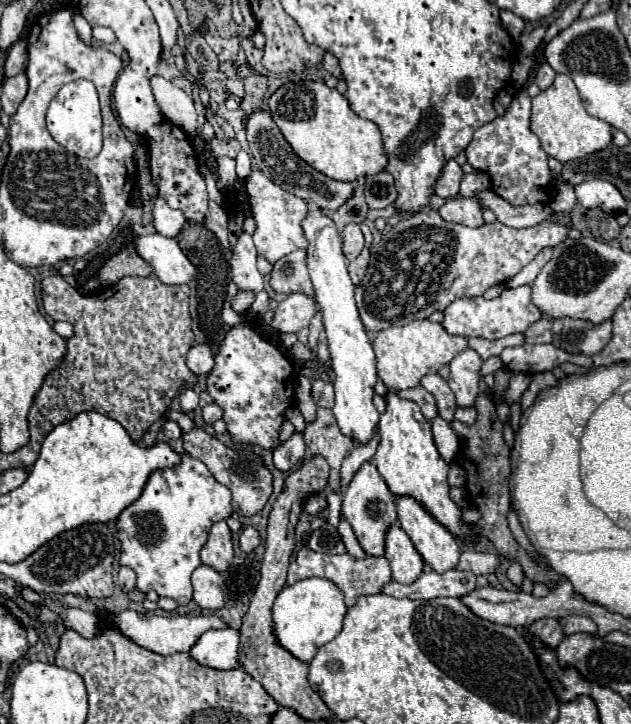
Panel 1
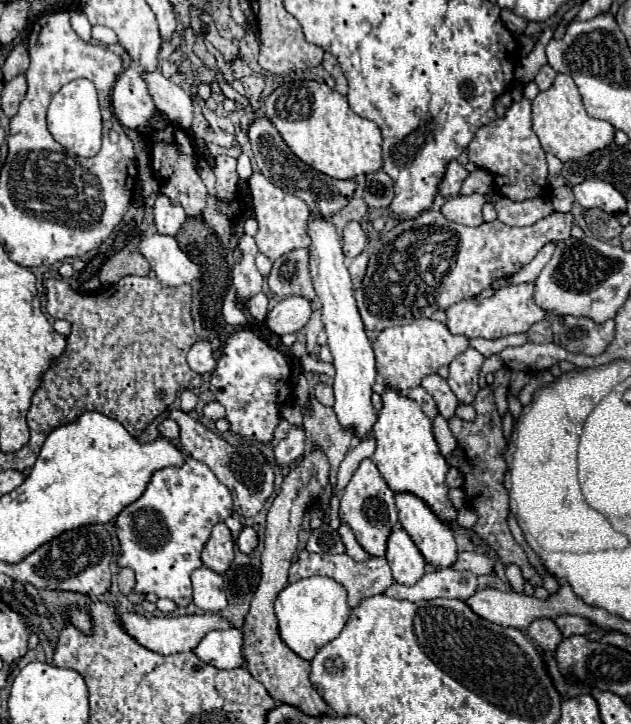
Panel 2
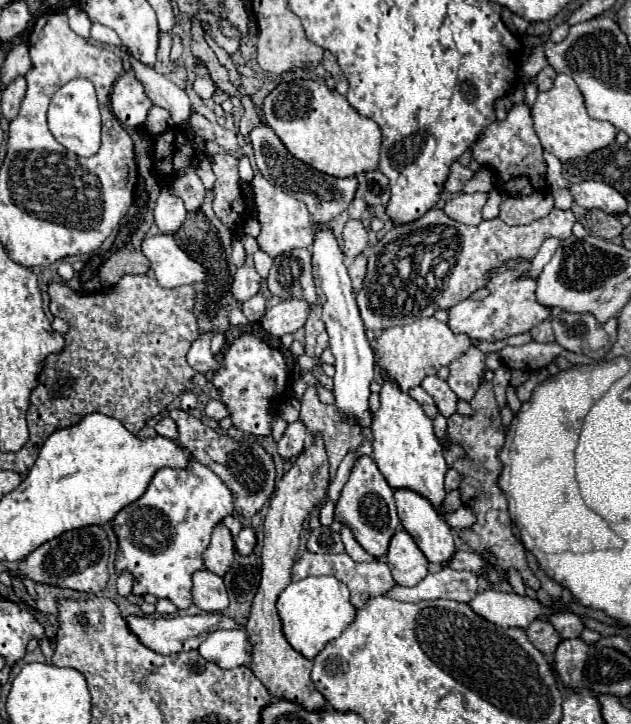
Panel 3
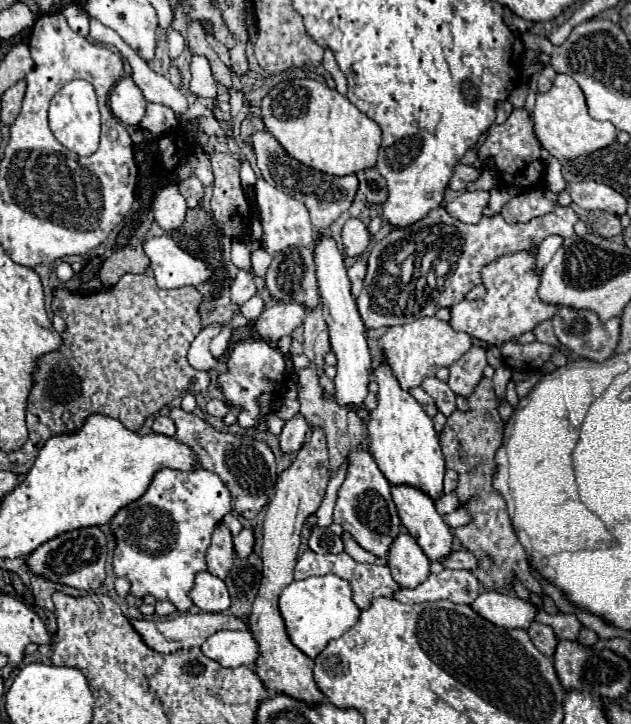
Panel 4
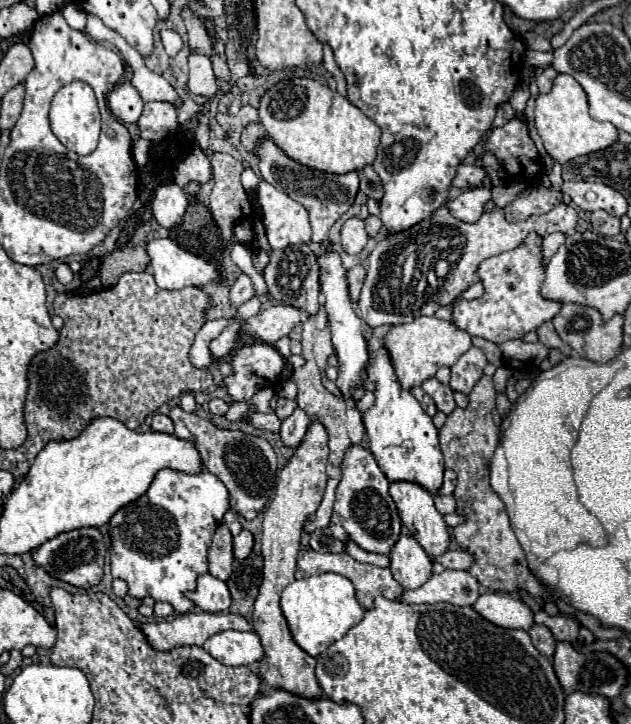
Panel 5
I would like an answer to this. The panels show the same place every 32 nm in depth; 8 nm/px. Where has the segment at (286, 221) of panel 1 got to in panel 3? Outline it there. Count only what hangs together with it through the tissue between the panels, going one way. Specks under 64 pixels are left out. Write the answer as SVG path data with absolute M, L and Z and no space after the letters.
M256 174L250 186L254 192L254 204L256 204L258 222L260 222L260 234L256 238L260 250L266 252L270 258L276 258L284 252L290 252L292 248L310 248L312 246L312 226L310 226L310 212L306 204L282 192L268 180L264 180L262 174Z

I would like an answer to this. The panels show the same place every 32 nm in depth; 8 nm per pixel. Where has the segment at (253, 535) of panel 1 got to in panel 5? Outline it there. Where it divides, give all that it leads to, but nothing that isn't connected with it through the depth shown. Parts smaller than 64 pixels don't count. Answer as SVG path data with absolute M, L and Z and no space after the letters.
M242 530L236 538L234 538L234 556L244 560L250 552L252 552L252 546L254 546L254 536L250 530Z

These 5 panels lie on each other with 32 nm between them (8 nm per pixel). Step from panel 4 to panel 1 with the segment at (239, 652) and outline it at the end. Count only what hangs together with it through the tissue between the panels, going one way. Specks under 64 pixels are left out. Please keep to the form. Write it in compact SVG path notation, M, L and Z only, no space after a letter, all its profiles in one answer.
M232 628L208 630L200 636L200 640L190 648L192 660L216 670L236 668L238 662L238 632Z

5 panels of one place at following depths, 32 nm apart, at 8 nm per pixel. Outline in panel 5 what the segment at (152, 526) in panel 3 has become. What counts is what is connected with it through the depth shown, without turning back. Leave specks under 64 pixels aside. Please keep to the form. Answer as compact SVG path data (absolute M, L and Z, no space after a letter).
M160 470L148 492L118 510L110 524L110 536L112 536L112 576L122 578L128 582L128 594L134 598L152 596L156 602L164 600L170 602L176 610L176 614L188 612L194 602L186 598L186 592L196 588L196 578L204 572L208 572L208 560L206 552L210 548L210 540L218 524L222 522L222 516L230 510L230 494L226 486L210 472L202 470L198 474L186 474L178 470Z

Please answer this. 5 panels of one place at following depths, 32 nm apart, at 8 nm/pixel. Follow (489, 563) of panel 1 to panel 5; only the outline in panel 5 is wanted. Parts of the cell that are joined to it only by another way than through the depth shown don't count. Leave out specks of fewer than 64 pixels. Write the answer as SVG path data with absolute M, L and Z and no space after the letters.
M464 550L444 552L442 556L438 556L434 560L440 562L444 568L452 568L452 570L468 570L476 562L476 560L472 560L472 554L470 552L464 552Z

